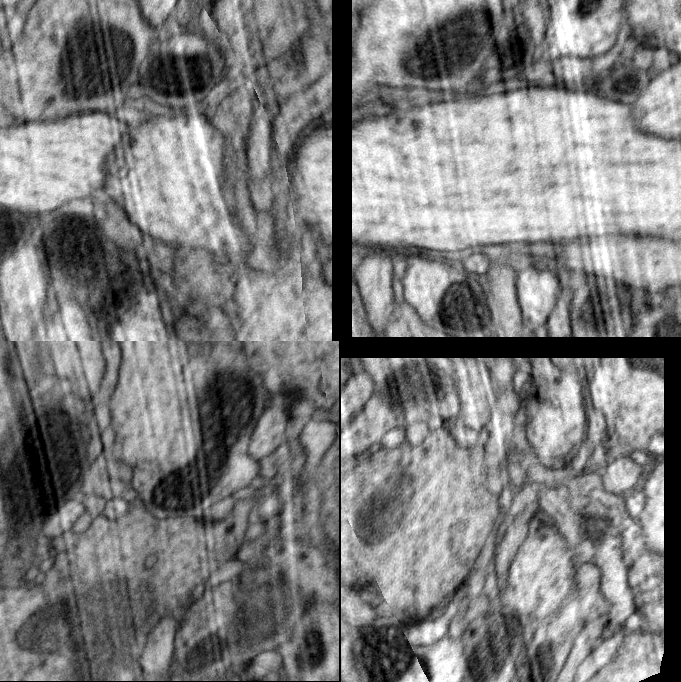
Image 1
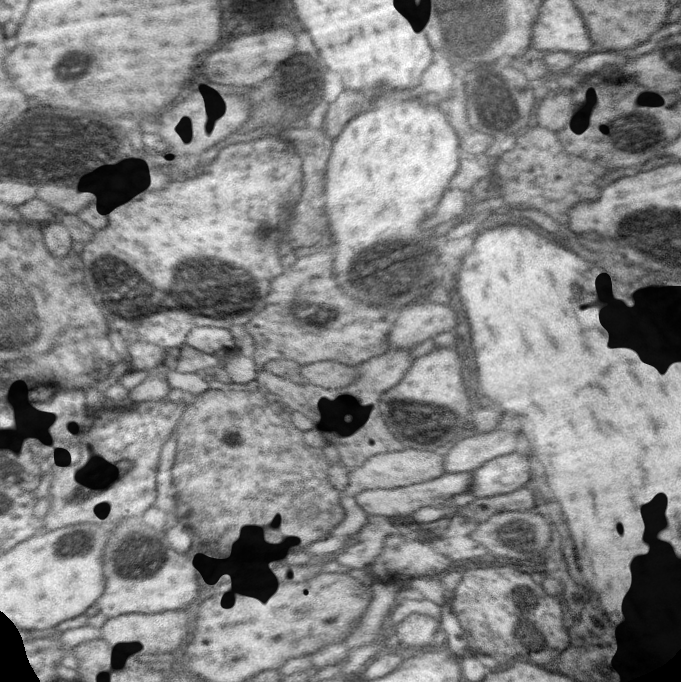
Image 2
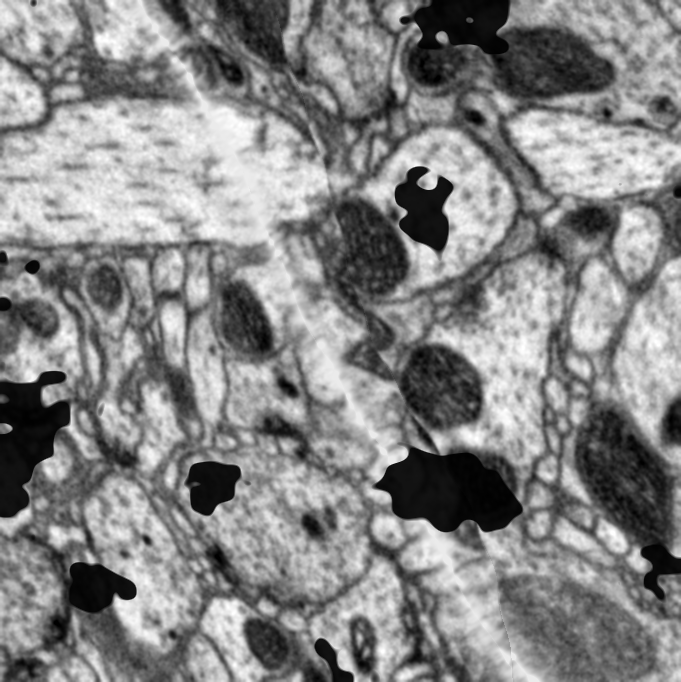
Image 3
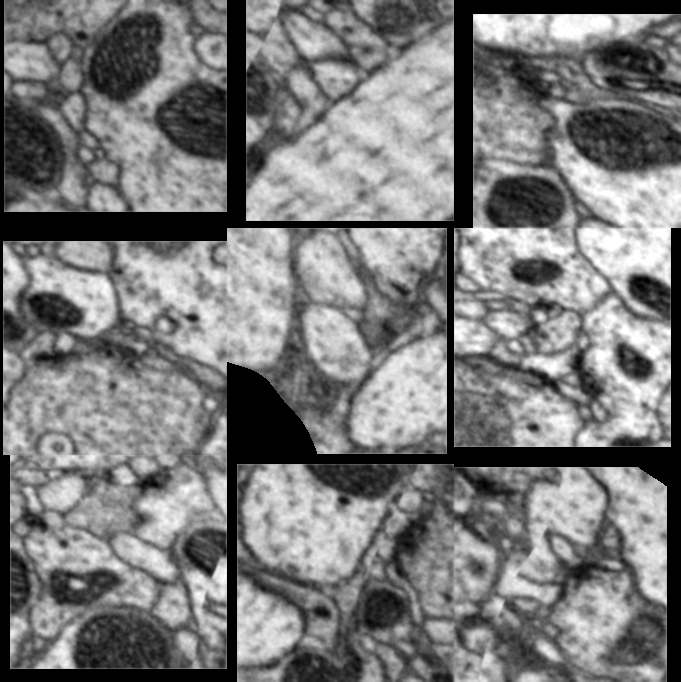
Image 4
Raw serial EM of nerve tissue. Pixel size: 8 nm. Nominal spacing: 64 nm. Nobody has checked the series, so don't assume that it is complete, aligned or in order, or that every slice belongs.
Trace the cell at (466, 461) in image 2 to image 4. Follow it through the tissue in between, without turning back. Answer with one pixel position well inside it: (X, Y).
(308, 94)

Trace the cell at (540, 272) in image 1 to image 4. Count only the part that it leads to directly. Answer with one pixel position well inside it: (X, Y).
(334, 80)

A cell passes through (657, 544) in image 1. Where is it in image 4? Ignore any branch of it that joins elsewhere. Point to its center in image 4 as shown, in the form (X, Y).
(569, 502)

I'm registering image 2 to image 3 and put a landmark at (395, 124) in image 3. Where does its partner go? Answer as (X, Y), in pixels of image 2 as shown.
(469, 166)

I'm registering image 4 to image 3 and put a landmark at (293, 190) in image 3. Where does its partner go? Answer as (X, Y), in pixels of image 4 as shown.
(258, 212)

